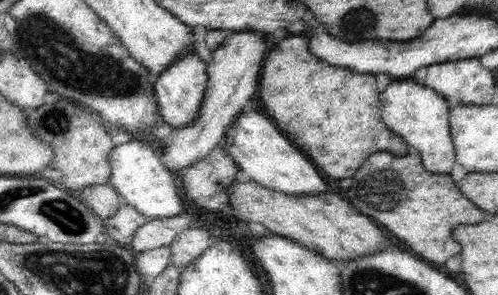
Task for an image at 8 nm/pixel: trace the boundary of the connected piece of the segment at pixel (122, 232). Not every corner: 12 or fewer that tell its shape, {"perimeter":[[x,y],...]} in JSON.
{"perimeter":[[121,204],[105,220],[105,232],[123,246],[132,246],[137,228],[151,217]]}

